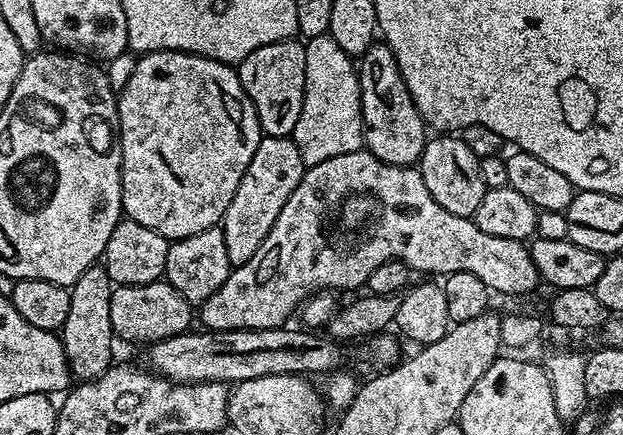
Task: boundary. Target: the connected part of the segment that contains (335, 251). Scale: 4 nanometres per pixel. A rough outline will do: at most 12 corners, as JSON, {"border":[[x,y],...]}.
{"border":[[364,148],[306,167],[269,236],[197,314],[282,327],[403,262],[541,282],[523,242],[441,208]]}

